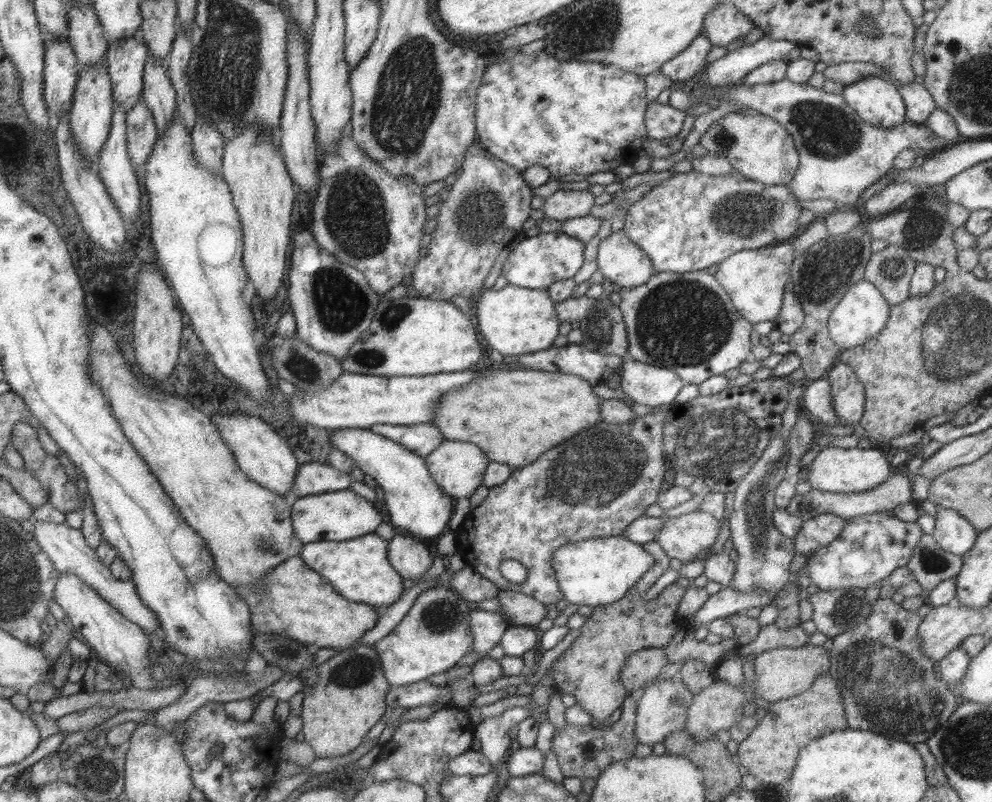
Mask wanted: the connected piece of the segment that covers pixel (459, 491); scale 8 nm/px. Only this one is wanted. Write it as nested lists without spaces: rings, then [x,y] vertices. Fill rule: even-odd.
[[[444,439],[425,458],[429,473],[433,481],[455,500],[458,498],[470,498],[476,488],[482,485],[485,468],[490,462],[484,451],[468,442],[452,441]]]

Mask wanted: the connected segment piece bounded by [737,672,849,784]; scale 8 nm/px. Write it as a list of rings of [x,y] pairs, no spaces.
[[[828,672],[819,674],[812,686],[803,694],[770,704],[768,714],[762,718],[762,722],[756,725],[746,740],[738,743],[737,753],[742,769],[766,784],[780,784],[788,780],[796,766],[802,746],[806,746],[816,736],[824,736],[824,734],[834,732],[834,730],[840,731],[849,727],[841,694],[838,681]]]

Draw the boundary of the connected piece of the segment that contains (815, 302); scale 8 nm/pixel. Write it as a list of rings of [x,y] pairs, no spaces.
[[[866,224],[841,235],[828,235],[824,240],[813,244],[792,261],[789,275],[791,278],[792,292],[800,300],[805,312],[802,326],[798,328],[789,344],[791,352],[802,359],[802,370],[805,379],[810,381],[824,377],[825,374],[839,362],[839,346],[832,340],[829,333],[829,316],[837,302],[846,294],[847,288],[865,278],[865,268],[872,256],[870,243],[873,241]]]

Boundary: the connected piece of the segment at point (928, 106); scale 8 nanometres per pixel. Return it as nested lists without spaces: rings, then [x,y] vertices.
[[[912,82],[899,86],[899,92],[906,104],[906,121],[910,123],[924,124],[937,108],[930,92],[922,84]]]

